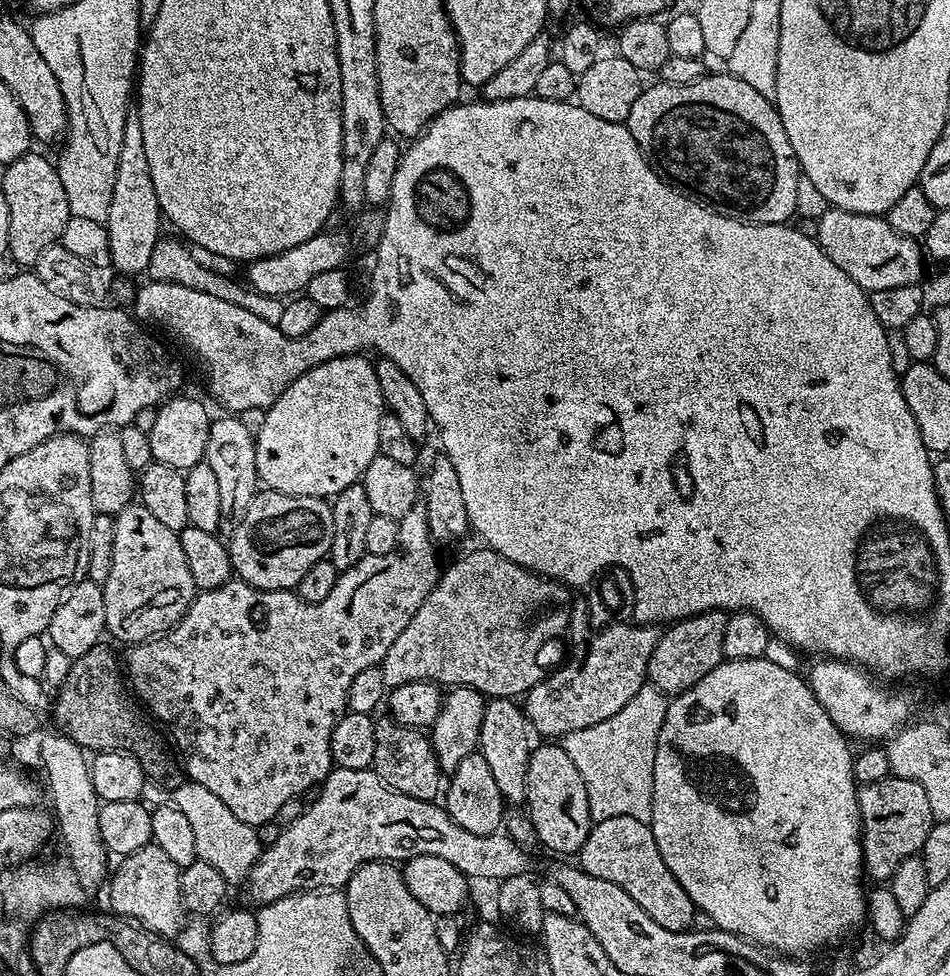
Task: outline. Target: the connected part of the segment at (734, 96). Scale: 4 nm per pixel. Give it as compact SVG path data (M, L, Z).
M705 74L701 80L698 82L690 82L690 86L670 86L669 84L661 84L659 82L653 83L653 88L650 86L645 87L641 92L640 96L637 98L637 101L634 102L634 106L630 109L630 114L626 121L630 134L634 134L634 142L638 142L638 146L642 151L644 151L644 156L648 160L649 164L660 173L660 179L667 182L667 184L672 185L673 188L677 188L679 192L688 196L692 200L698 201L698 203L703 204L705 208L712 208L718 214L723 216L729 216L735 220L743 220L746 224L788 224L793 217L796 216L796 195L798 194L798 182L802 178L802 173L800 170L800 164L796 161L796 155L794 154L794 146L790 146L790 142L786 138L786 126L782 126L782 118L778 114L775 103L766 98L762 98L762 94L758 94L758 90L753 90L749 84L742 82L738 78L734 78L730 74L723 74L724 76L712 76L712 74Z

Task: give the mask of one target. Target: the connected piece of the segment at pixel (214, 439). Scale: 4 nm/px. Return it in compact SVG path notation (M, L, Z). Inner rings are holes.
M220 414L216 416L210 426L210 438L206 442L204 459L214 470L218 482L220 510L219 531L231 533L242 522L250 502L256 497L258 481L256 478L256 437L242 426L239 415Z

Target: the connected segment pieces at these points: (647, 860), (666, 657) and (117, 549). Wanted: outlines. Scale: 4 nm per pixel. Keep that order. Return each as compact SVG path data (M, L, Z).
M606 816L592 825L586 842L578 853L578 867L586 874L614 882L658 922L658 926L675 932L687 932L698 917L695 902L682 890L678 878L670 874L670 866L662 862L662 854L652 841L651 827L633 816Z
M703 612L701 616L692 616L689 620L678 620L667 630L661 631L658 646L654 646L654 654L650 654L647 683L671 698L690 690L690 686L694 686L694 682L706 678L706 674L710 674L710 670L714 670L714 666L718 666L724 660L722 634L726 634L728 618L729 613L727 612Z
M133 502L114 518L114 558L110 561L110 578L102 585L104 601L106 602L106 622L104 623L107 635L121 640L124 646L143 644L163 636L168 629L180 623L186 610L192 605L192 597L197 591L194 578L190 578L190 566L186 558L186 550L182 550L180 534L169 530L144 505Z

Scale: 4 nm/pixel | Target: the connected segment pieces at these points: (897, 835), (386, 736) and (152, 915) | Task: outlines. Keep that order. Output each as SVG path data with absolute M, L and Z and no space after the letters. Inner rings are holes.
M890 775L886 778L882 778L880 782L870 782L869 784L859 785L856 797L858 798L858 806L860 807L860 845L864 851L864 871L870 877L873 876L873 881L887 882L892 879L894 870L898 870L899 863L903 862L906 858L917 855L920 849L923 848L926 842L926 834L930 834L934 819L931 814L929 799L926 798L926 793L922 790L922 786L918 782L909 780L909 778L900 778L898 776Z
M380 718L375 723L377 742L371 767L380 775L382 782L410 798L435 801L442 792L442 773L440 763L432 753L431 739L421 729L407 728L391 718Z
M154 843L123 857L110 876L108 900L120 918L131 918L139 927L155 932L157 936L176 938L184 924L186 909L180 893L180 869L170 862L163 850ZM112 882L112 885L110 885ZM128 916L133 916L128 917Z

